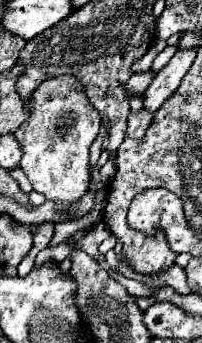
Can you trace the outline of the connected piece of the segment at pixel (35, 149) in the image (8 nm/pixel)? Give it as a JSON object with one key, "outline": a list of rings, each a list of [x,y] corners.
{"outline":[[[58,75],[54,79],[46,79],[34,93],[32,93],[32,111],[30,117],[20,125],[16,137],[24,149],[22,157],[22,171],[26,173],[32,189],[42,193],[46,201],[56,203],[58,213],[68,213],[74,203],[78,203],[90,185],[90,145],[100,131],[100,113],[94,109],[90,99],[86,97],[82,83],[72,75]]]}

